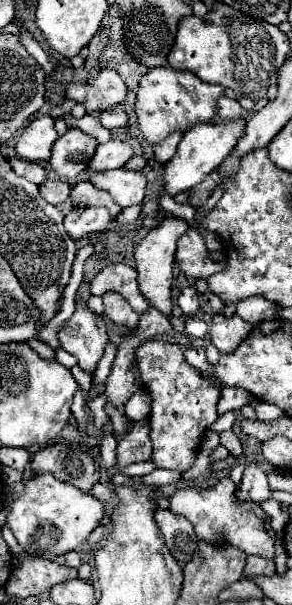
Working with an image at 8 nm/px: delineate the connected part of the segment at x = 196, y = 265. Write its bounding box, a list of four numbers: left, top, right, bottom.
[175,230,225,280]

